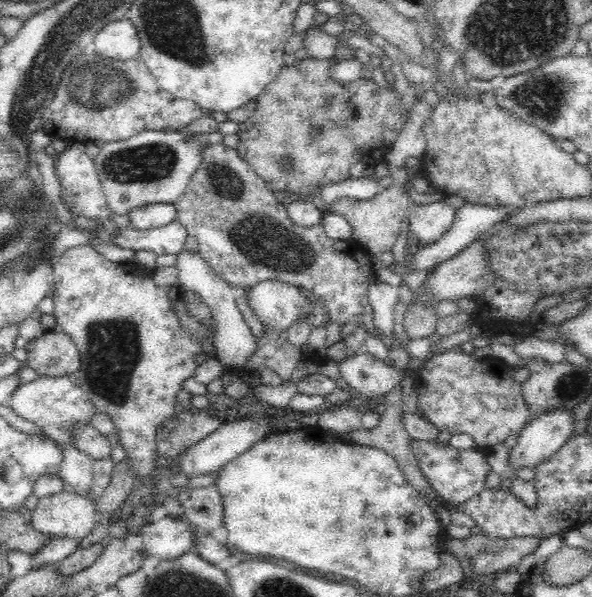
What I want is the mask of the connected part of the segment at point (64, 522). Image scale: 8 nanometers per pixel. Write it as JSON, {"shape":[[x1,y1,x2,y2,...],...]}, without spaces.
{"shape":[[61,491,40,498,32,510,35,531,51,537,69,537,81,542,96,525,96,506,77,493]]}

